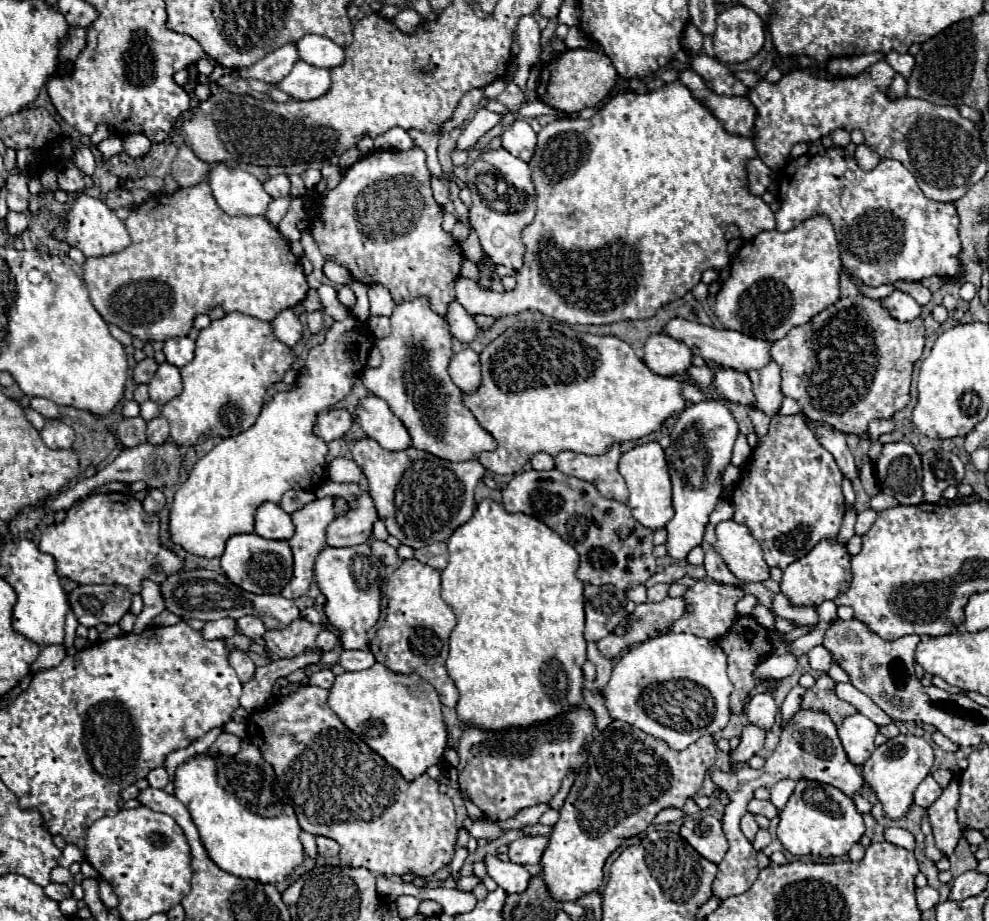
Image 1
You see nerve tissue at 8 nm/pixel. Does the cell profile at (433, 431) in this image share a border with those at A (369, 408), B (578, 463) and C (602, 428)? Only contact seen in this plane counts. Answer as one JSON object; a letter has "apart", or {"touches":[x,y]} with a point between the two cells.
{"A":{"touches":[394,414]},"B":"apart","C":{"touches":[480,426]}}

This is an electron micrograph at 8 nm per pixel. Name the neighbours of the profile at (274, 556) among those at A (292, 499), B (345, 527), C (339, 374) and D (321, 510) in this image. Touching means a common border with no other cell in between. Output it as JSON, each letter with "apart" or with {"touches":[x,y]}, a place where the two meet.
{"A":"apart","B":"apart","C":{"touches":[229,538]},"D":{"touches":[293,562]}}

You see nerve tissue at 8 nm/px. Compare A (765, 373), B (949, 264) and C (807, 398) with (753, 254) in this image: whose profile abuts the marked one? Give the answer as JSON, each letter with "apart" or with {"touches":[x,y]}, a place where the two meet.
{"A":"apart","B":{"touches":[833,227]},"C":{"touches":[804,323]}}

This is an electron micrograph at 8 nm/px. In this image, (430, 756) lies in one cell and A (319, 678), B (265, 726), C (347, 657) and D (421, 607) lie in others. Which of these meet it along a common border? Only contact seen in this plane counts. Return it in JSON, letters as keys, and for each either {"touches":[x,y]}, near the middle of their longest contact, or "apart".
{"A":{"touches":[333,683]},"B":{"touches":[367,744]},"C":{"touches":[362,669]},"D":{"touches":[417,675]}}

